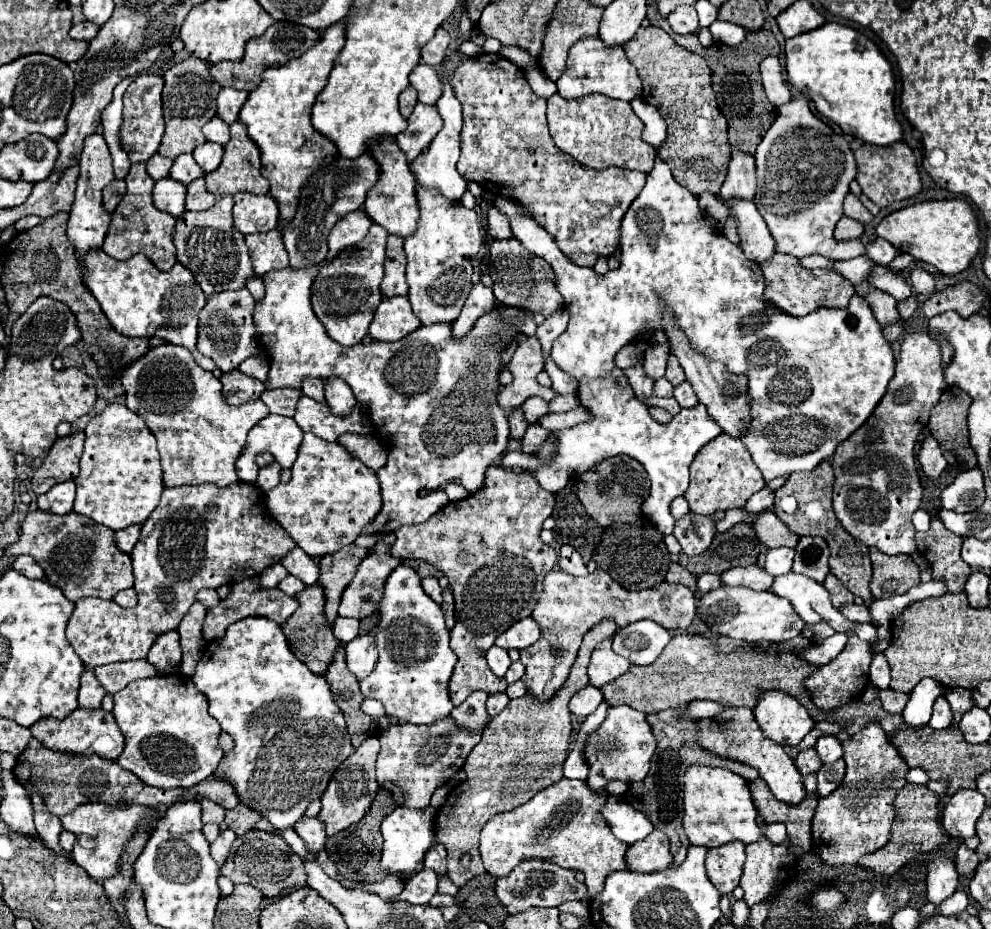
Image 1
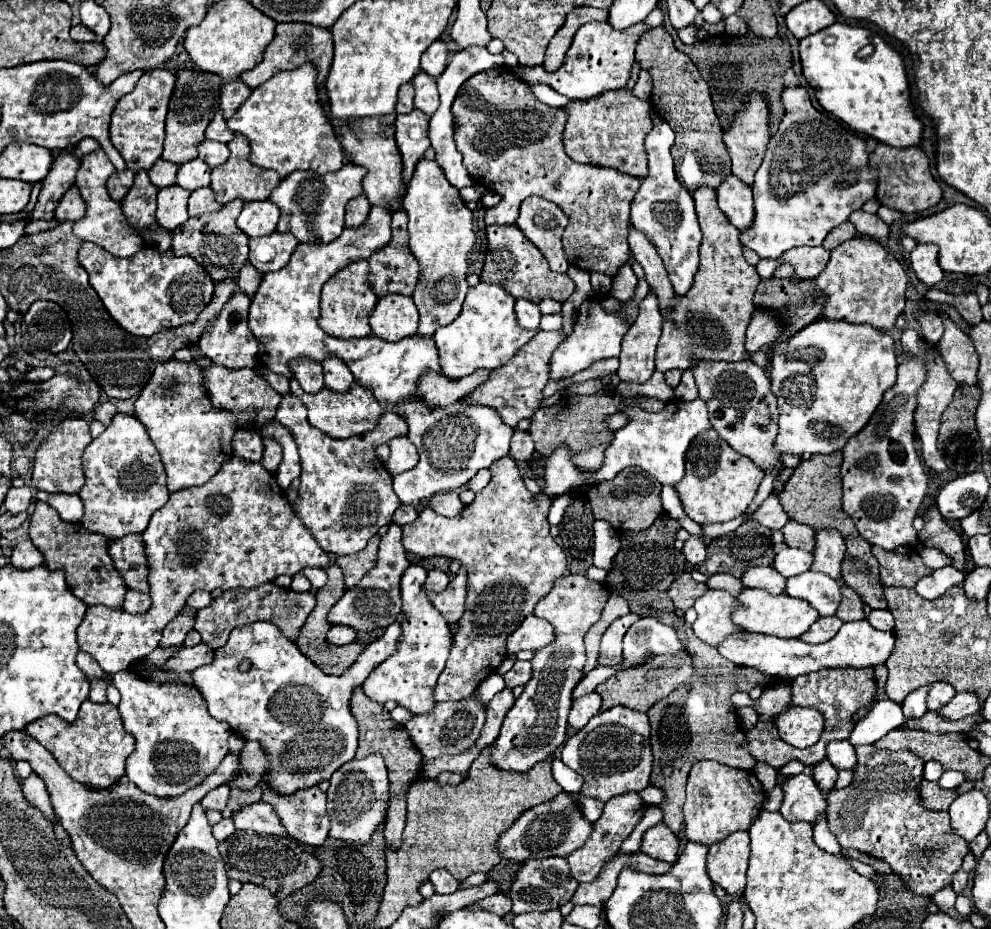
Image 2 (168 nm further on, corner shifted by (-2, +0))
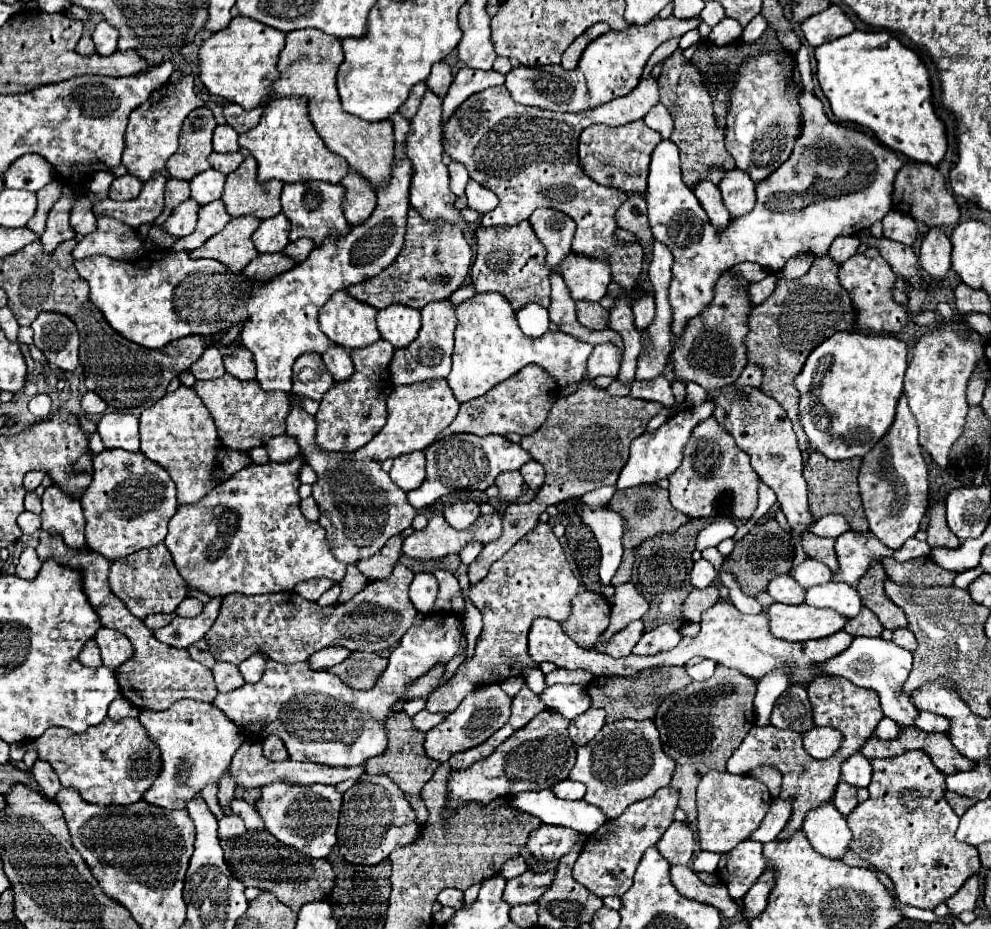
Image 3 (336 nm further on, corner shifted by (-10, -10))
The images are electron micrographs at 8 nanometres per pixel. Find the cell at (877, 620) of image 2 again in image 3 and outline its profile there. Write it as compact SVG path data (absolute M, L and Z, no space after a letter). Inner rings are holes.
M907 628L895 630L895 632L893 632L893 642L899 644L901 648L909 650L909 652L913 652L913 650L917 648L917 640L915 640L915 636L911 634L911 630L907 630Z

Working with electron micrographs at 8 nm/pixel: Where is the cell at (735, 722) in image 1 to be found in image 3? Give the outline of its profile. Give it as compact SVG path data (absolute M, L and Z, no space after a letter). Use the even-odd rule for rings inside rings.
M823 804L821 808L811 810L803 822L803 832L811 846L831 860L841 860L851 844L847 820L833 804Z

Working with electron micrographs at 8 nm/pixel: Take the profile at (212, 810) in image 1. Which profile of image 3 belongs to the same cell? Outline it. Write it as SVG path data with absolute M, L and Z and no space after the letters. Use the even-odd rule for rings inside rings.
M229 770L227 774L223 774L223 778L219 778L219 790L217 790L217 798L221 806L229 806L229 802L233 800L233 792L235 792L235 780L231 778Z

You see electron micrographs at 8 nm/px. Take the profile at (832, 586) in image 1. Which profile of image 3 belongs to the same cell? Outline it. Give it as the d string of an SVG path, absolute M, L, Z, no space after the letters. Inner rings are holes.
M863 606L861 614L847 622L845 632L851 636L881 636L883 626L881 626L879 618L869 608Z

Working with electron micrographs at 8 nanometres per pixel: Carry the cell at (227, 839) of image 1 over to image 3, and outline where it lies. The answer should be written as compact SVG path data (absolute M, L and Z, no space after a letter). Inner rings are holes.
M229 814L219 820L219 838L237 838L243 832L245 832L245 824L243 818L239 818L237 814Z

